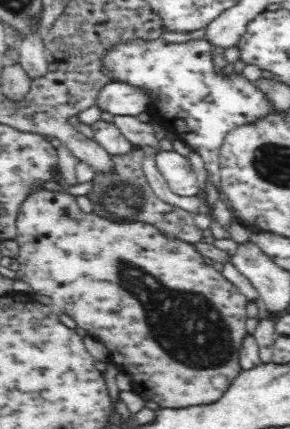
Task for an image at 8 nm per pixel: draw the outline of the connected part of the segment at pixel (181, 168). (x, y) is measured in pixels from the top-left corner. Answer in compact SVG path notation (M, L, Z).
M158 149L153 157L157 170L162 174L174 194L183 197L198 194L198 176L192 170L188 157L174 151L174 149Z

